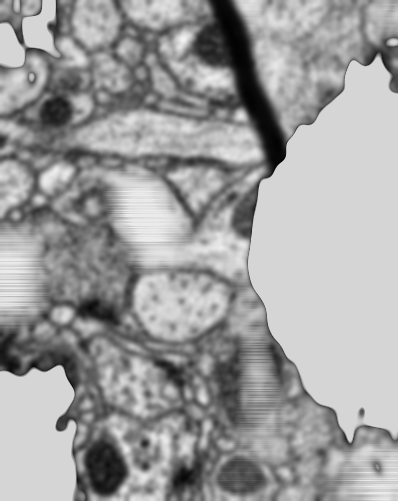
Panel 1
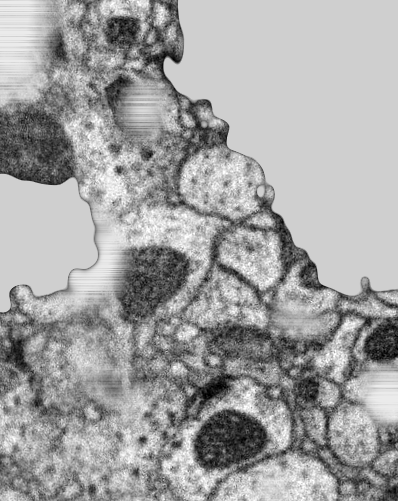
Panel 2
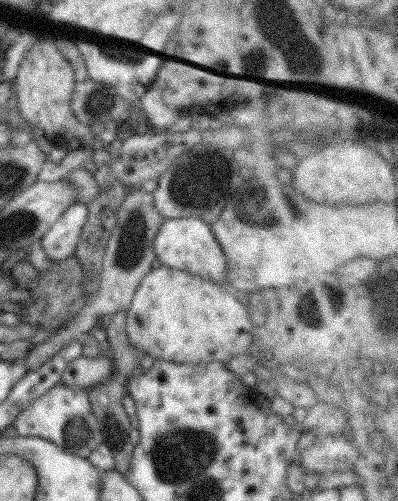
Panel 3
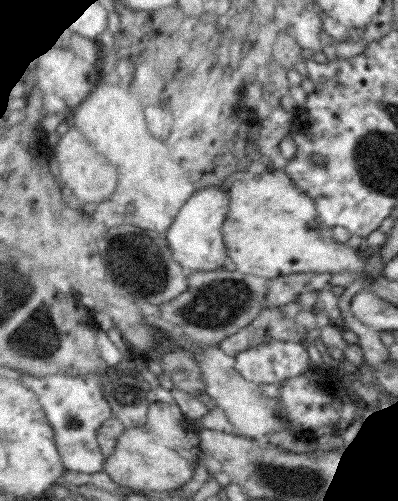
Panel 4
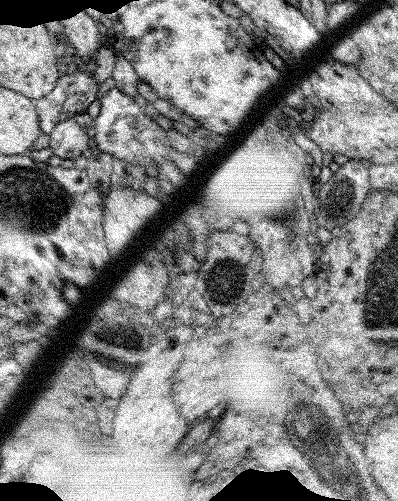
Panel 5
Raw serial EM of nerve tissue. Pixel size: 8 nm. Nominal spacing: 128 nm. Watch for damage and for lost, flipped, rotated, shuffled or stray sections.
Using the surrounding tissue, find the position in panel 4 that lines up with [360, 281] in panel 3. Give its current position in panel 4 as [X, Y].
[159, 113]

